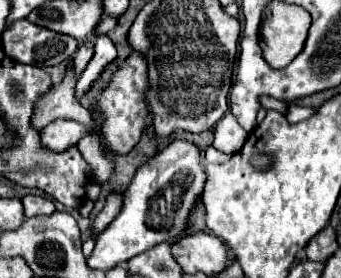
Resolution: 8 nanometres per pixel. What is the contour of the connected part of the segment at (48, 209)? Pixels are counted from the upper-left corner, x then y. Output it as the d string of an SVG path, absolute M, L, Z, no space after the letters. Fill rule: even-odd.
M24 196L22 204L26 210L26 216L50 216L56 212L54 204L42 196Z

